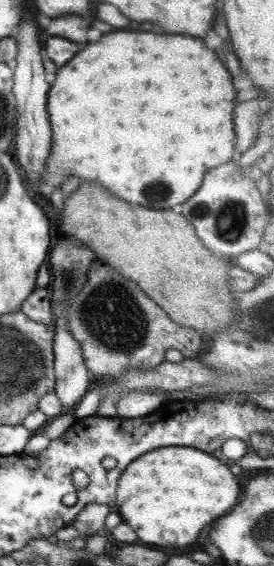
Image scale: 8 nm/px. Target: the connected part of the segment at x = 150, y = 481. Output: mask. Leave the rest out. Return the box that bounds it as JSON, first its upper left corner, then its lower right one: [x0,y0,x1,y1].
[112,446,239,547]

